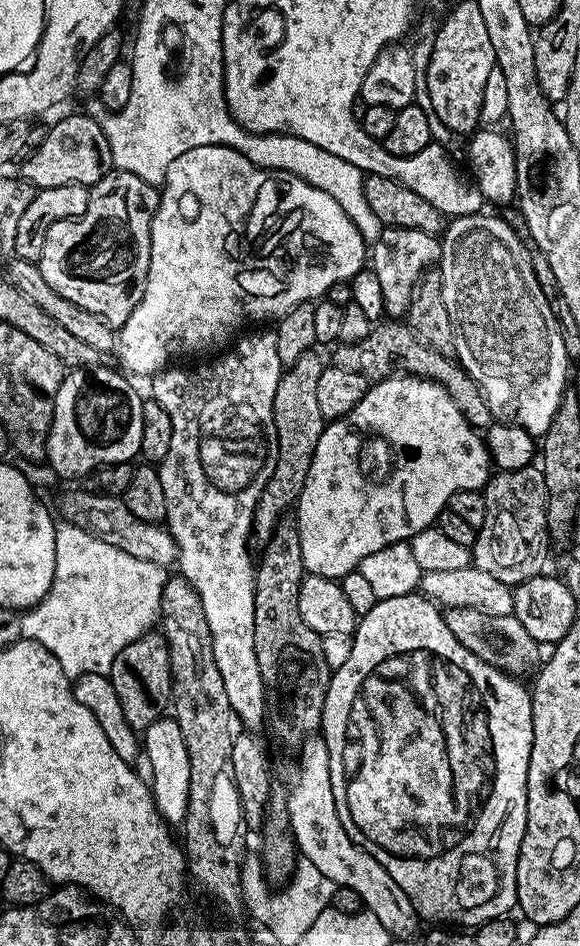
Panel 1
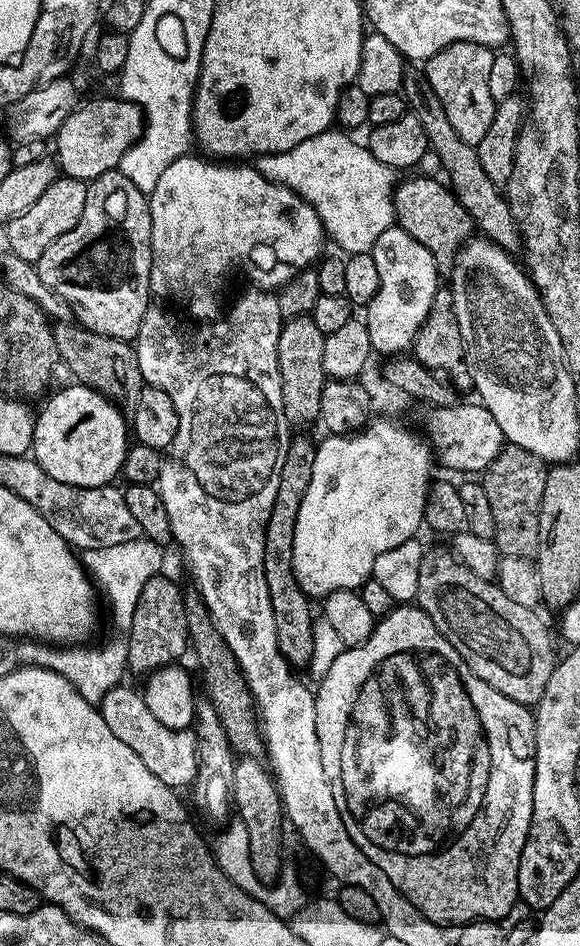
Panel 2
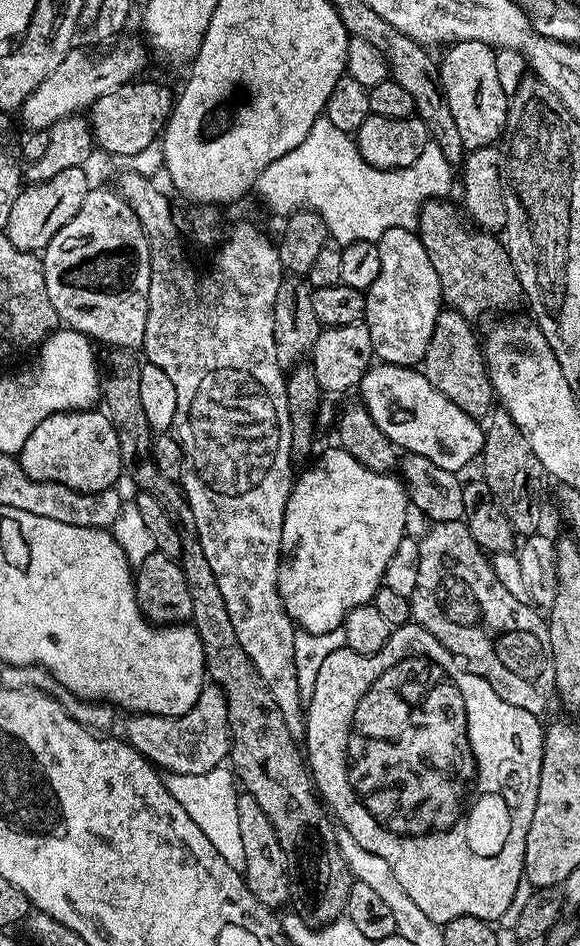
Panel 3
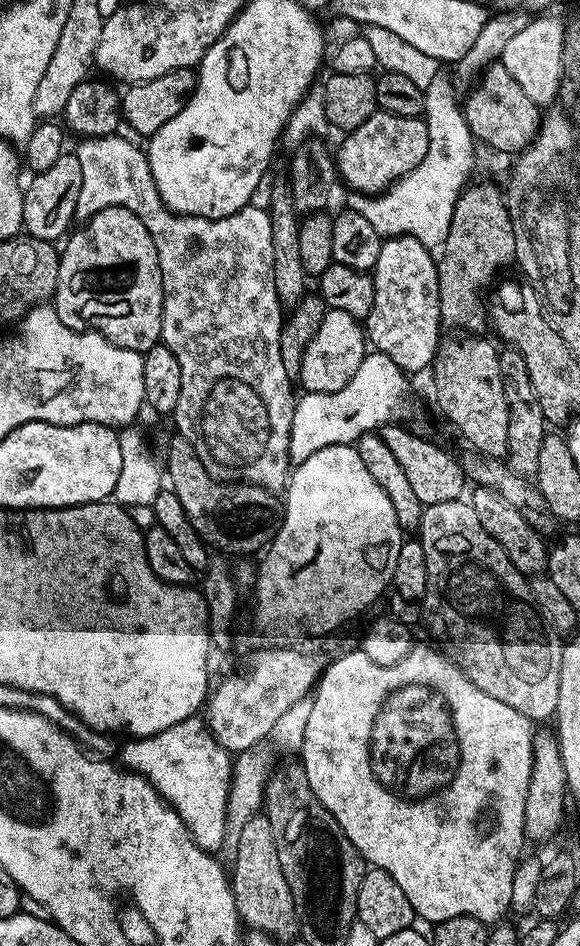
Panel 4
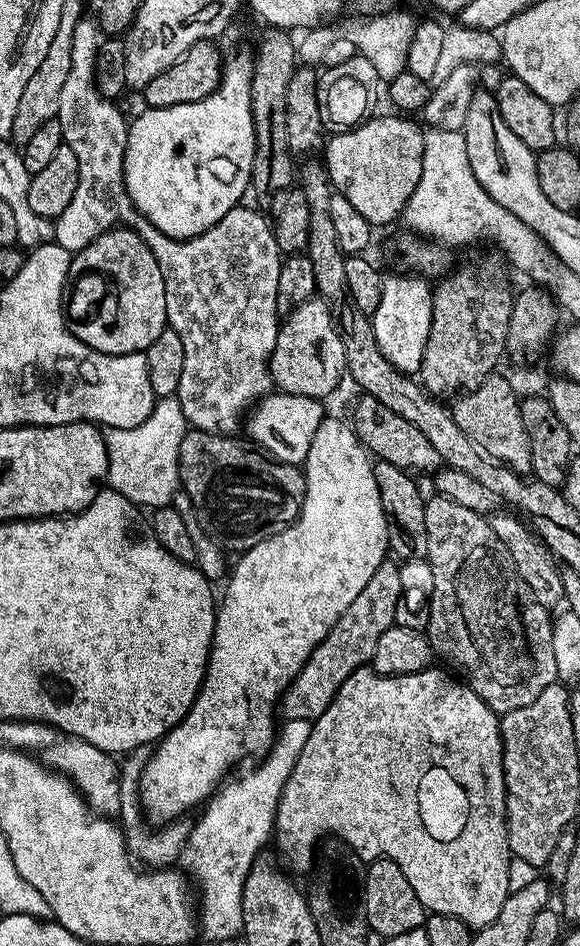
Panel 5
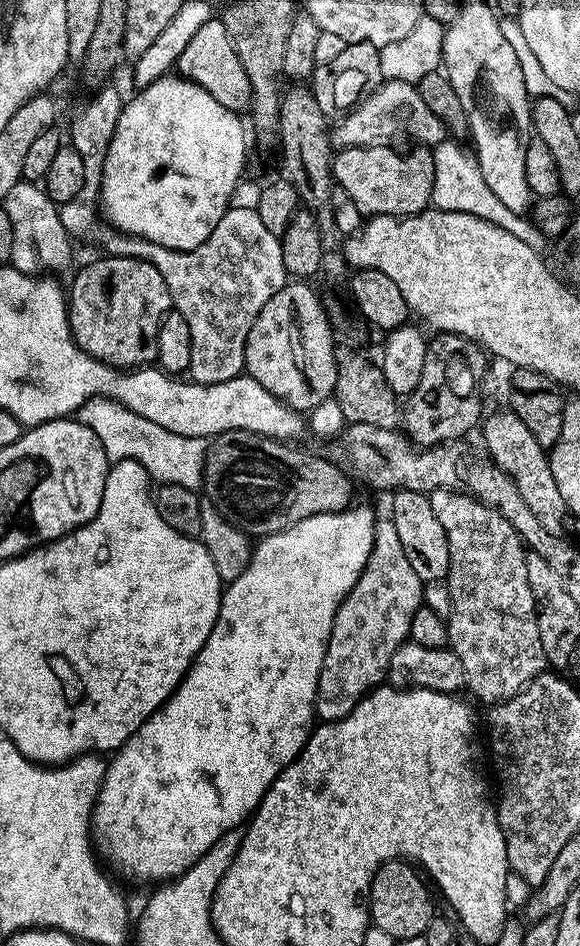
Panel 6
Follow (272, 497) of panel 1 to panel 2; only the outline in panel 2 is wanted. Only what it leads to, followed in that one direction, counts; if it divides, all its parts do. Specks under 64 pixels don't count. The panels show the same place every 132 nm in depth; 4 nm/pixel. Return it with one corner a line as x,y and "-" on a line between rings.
311,315
284,320
278,334
278,374
282,382
282,406
289,425
316,424
320,418
322,390
326,383
322,366
324,332
314,326

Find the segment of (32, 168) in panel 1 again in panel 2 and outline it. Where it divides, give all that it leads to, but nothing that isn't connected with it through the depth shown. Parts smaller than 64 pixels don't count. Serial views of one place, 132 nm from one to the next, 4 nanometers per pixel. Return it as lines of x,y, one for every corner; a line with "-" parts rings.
113,98
113,100
92,100
89,104
81,103
75,112
62,122
62,126
56,131
54,143
56,143
56,156
58,168
61,173
75,180
91,182
97,180
102,174
119,169
122,154
134,146
134,142
144,132
144,111
134,102

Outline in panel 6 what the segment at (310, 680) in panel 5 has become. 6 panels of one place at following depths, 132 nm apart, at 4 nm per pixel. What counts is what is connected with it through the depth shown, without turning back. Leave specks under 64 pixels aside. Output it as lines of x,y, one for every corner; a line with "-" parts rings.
377,519
370,558
332,623
316,691
316,714
321,721
346,718
367,692
385,683
394,650
409,639
410,622
422,607
425,585
410,567
391,519

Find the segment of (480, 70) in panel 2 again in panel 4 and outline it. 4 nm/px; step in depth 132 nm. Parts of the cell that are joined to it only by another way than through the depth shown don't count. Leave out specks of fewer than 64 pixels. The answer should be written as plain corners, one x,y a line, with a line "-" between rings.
502,62
489,64
480,73
466,99
468,101
464,100
462,104
464,120
473,137
481,145
489,144
496,152
523,152
540,129
541,105
530,102
529,96
522,91
522,86
518,86
518,82
514,82
514,78
510,78
510,70
506,70

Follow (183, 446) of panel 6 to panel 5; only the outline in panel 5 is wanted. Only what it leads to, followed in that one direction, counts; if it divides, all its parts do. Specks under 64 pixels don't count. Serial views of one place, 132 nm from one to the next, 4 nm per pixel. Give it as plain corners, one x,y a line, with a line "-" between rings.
168,398
163,404
164,424
160,424
159,415
153,414
138,428
103,429
104,445
108,455
107,487
144,510
169,507
173,494
180,488
178,450
190,425
182,414
179,400

